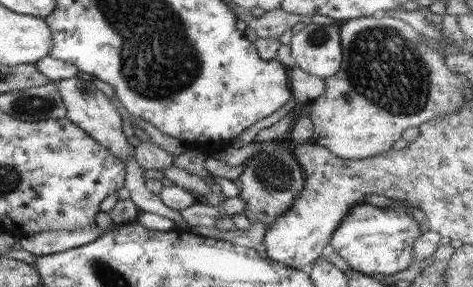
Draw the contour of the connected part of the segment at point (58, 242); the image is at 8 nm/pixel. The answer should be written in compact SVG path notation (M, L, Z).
M98 226L83 228L74 232L52 230L36 233L34 236L17 238L22 248L33 256L46 256L55 252L66 252L84 244L94 242L104 231Z

